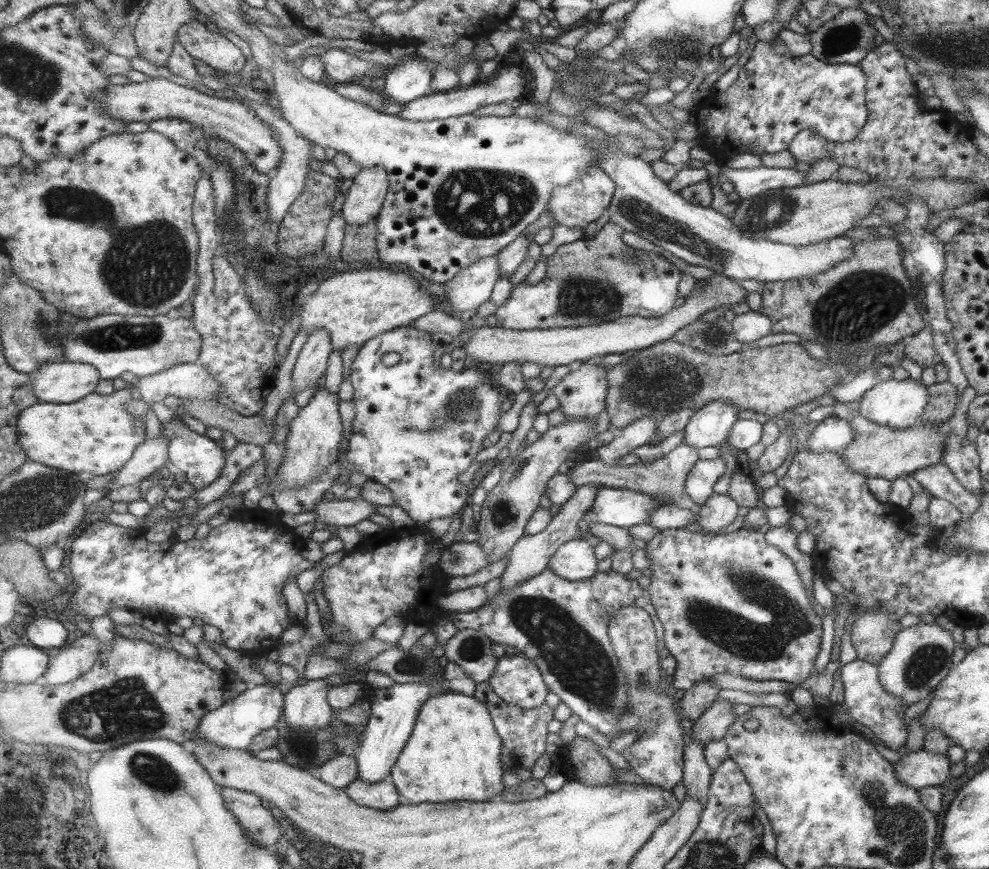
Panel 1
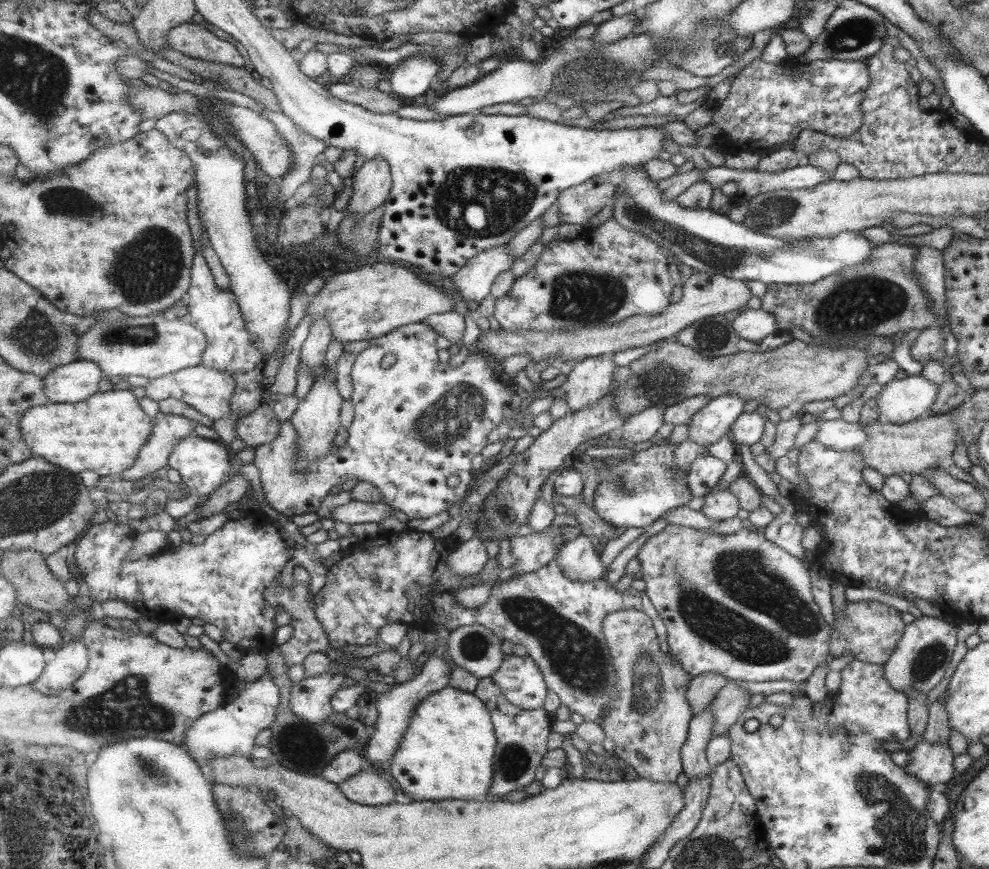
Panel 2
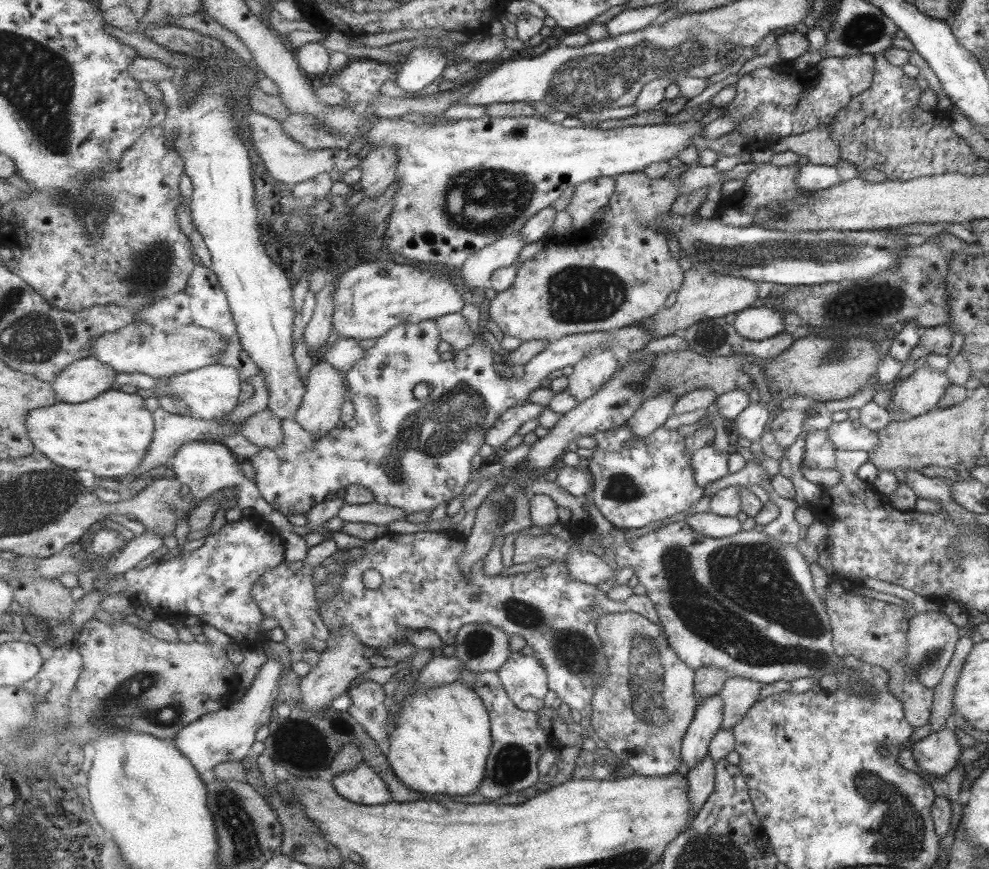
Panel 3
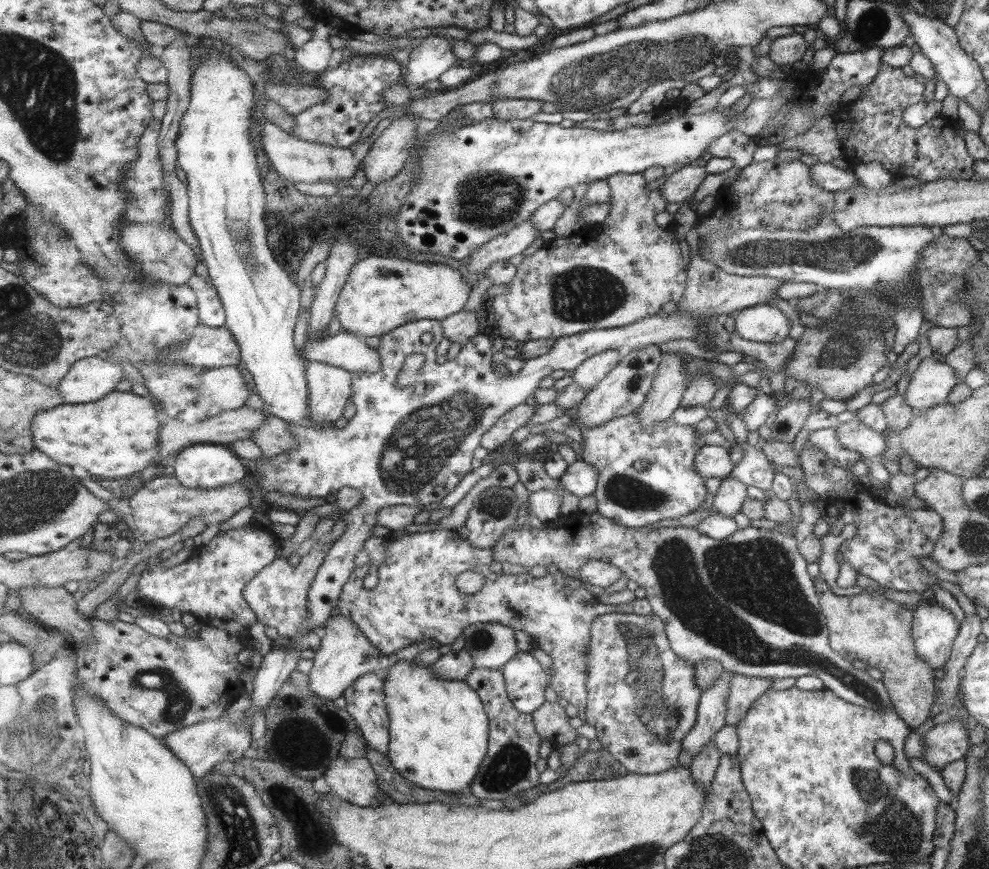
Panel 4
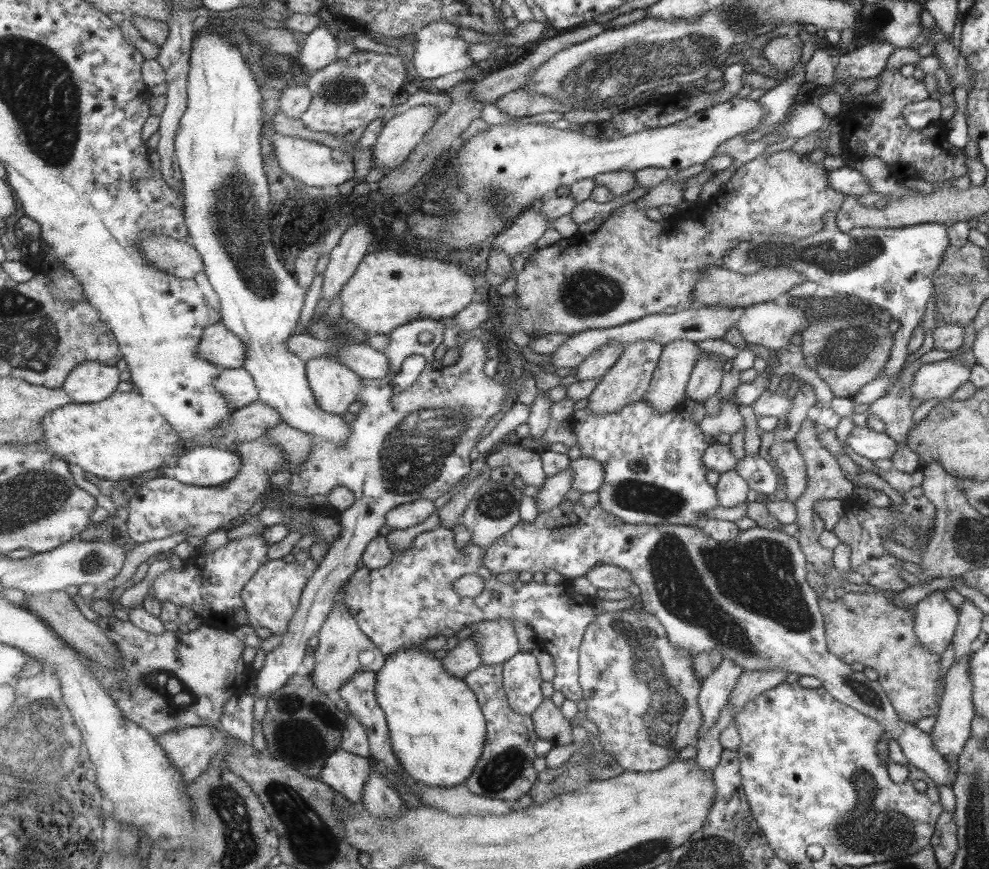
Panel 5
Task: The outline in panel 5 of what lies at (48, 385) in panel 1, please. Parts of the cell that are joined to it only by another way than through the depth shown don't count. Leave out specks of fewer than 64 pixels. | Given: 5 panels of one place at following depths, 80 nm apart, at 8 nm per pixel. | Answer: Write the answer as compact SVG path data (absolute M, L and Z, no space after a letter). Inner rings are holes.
M98 360L80 364L62 386L73 403L95 404L111 398L121 384L121 372Z

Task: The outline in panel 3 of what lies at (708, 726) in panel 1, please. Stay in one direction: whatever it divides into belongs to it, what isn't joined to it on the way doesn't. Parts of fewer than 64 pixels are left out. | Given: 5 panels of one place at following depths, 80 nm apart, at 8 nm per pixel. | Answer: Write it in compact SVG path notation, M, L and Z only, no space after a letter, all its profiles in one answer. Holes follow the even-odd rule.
M727 677L718 695L723 701L722 721L720 729L731 729L758 700L759 690L765 685L759 681L752 681L741 677Z

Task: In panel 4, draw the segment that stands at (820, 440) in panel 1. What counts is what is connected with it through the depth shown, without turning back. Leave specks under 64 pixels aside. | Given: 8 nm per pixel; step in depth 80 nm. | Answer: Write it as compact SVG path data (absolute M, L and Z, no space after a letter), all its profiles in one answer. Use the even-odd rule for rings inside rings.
M855 418L841 423L834 429L840 443L853 452L858 452L864 458L878 456L886 450L886 438L878 432L867 428Z

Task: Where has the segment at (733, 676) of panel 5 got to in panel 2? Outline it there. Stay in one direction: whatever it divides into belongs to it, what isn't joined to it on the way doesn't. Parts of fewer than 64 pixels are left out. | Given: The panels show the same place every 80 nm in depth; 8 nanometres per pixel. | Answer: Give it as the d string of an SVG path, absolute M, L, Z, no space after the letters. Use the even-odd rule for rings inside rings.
M709 705L705 710L692 715L688 724L688 736L681 747L681 764L684 765L684 773L689 782L709 775L713 769L706 761L706 746L712 737L713 725L714 716Z

